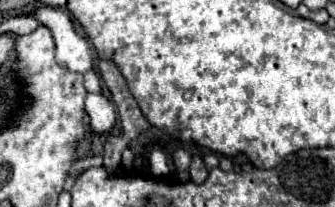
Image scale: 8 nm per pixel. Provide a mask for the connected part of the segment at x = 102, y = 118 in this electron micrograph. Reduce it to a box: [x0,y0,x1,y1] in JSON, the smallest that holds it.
[86,93,114,133]

